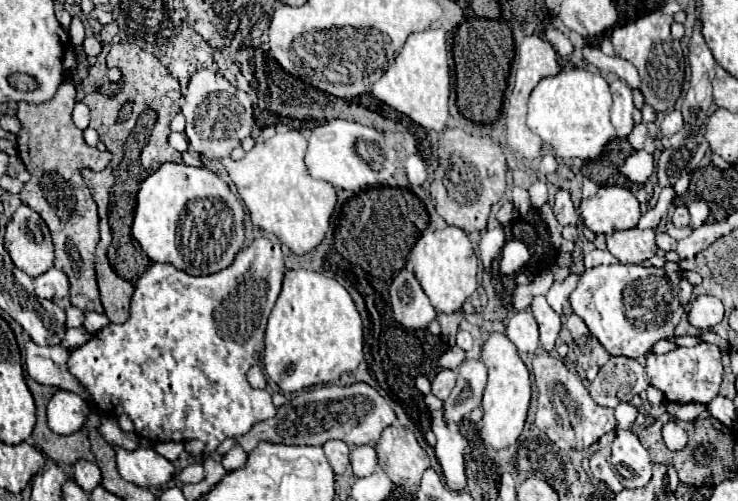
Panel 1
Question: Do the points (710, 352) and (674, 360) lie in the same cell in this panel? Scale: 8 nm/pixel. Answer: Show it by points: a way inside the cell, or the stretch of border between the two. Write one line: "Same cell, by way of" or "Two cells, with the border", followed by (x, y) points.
Same cell, by way of (690, 352)

